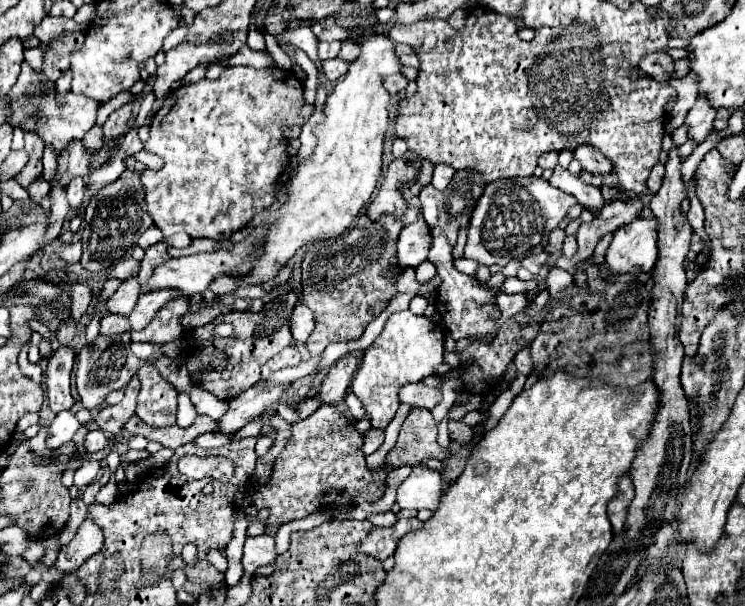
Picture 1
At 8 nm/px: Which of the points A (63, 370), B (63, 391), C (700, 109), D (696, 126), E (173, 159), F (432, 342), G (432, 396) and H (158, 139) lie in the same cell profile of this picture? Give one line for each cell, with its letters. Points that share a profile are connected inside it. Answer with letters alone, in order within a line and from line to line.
A B
C D
E H
F
G

